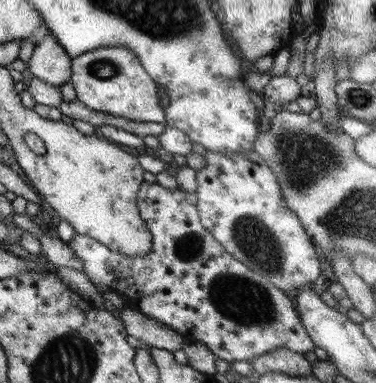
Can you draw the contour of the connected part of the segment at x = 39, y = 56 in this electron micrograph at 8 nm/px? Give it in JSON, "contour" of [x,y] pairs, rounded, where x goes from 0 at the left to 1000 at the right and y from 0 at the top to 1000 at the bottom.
{"contour":[[[130,86],[101,117],[93,117],[74,180],[93,204],[162,227],[189,206],[189,157],[191,149],[178,144],[176,131]]]}

